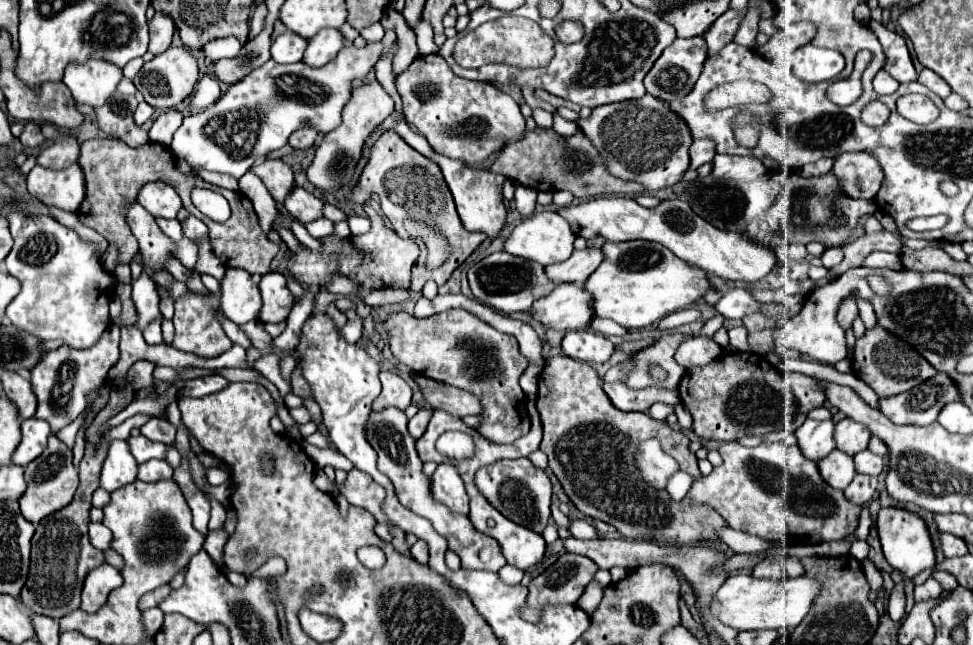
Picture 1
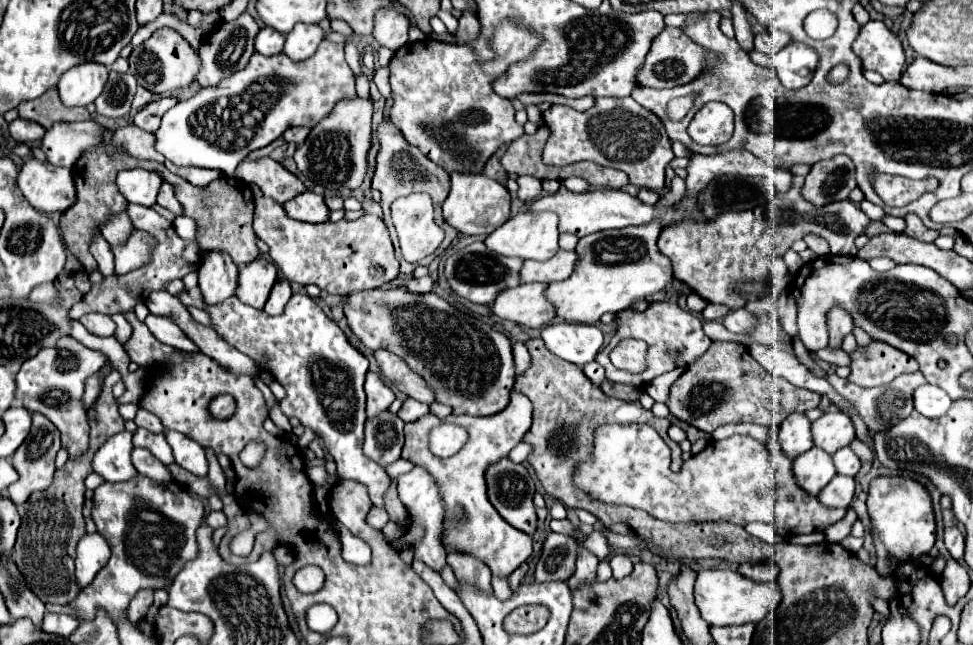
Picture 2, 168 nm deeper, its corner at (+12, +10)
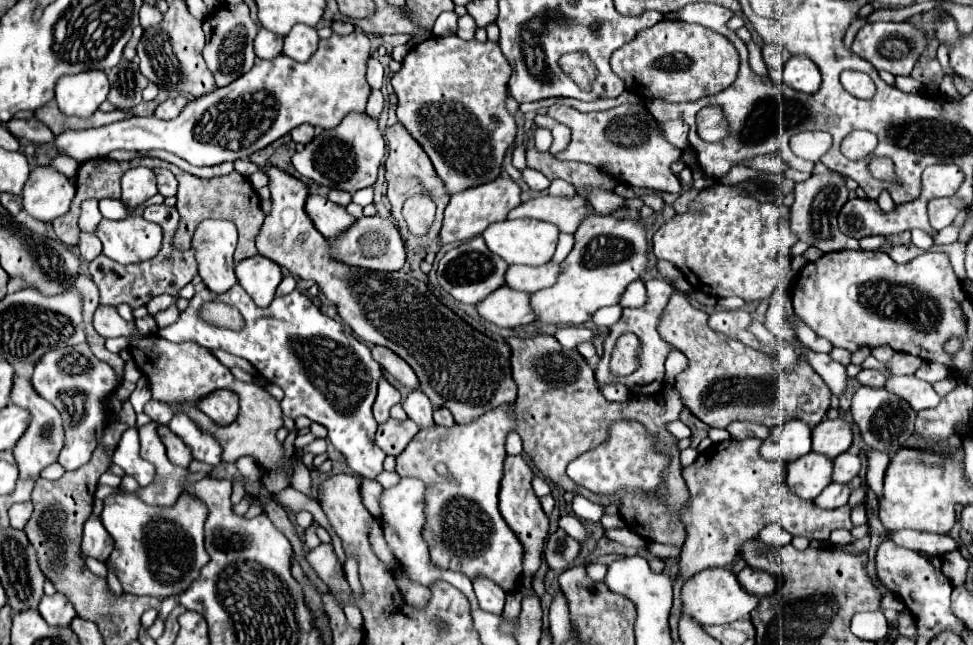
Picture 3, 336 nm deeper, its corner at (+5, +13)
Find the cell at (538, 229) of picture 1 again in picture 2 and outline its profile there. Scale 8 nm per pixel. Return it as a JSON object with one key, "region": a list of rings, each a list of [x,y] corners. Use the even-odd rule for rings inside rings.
{"region":[[[518,213],[510,217],[502,227],[494,229],[486,239],[484,245],[504,257],[518,257],[518,259],[534,259],[546,261],[558,251],[558,217],[554,213]]]}

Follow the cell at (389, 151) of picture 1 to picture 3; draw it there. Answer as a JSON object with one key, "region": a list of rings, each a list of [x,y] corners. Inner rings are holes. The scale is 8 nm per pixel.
{"region":[[[395,124],[395,126],[387,128],[385,140],[387,140],[387,150],[389,150],[389,156],[387,156],[387,162],[385,162],[385,168],[387,168],[385,178],[387,178],[387,186],[389,186],[389,188],[387,188],[387,198],[389,198],[391,204],[391,214],[398,222],[399,234],[401,234],[401,238],[403,238],[403,242],[405,242],[407,252],[427,250],[433,242],[439,240],[439,230],[441,230],[441,224],[443,224],[443,210],[445,210],[445,206],[447,206],[447,202],[449,202],[449,192],[447,192],[445,184],[443,184],[443,180],[437,176],[437,172],[435,172],[435,168],[433,168],[429,156],[423,152],[423,148],[419,148],[417,140],[415,140],[401,124]],[[415,188],[423,188],[423,192],[429,194],[429,196],[435,200],[435,204],[437,204],[435,224],[433,224],[431,232],[429,232],[427,236],[423,236],[423,240],[415,240],[415,236],[407,234],[407,228],[405,228],[405,222],[403,222],[401,213],[403,202],[405,202],[409,196],[415,194]]]}

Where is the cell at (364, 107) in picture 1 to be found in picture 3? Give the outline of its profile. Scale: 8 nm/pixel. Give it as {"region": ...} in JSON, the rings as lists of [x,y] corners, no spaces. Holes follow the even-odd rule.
{"region":[[[351,112],[343,118],[339,126],[331,130],[317,130],[317,136],[293,156],[293,166],[301,176],[311,178],[317,184],[357,192],[361,188],[375,184],[383,154],[385,154],[385,140],[383,134],[379,132],[377,118],[369,116],[367,112],[363,114]]]}

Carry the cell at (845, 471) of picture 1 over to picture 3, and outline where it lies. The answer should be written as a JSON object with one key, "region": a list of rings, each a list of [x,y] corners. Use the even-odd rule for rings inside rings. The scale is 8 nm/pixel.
{"region":[[[809,452],[787,466],[787,486],[805,500],[815,500],[831,484],[833,460],[819,452]]]}

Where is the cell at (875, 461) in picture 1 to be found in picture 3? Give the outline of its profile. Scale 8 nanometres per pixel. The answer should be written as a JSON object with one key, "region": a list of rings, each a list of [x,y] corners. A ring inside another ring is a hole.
{"region":[[[843,452],[833,460],[833,482],[851,482],[861,470],[861,456],[857,452]]]}

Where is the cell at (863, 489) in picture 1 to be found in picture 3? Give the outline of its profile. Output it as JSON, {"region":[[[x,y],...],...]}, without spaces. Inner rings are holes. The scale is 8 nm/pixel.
{"region":[[[833,482],[813,502],[821,508],[841,508],[847,504],[849,496],[851,496],[851,488],[847,484]]]}

